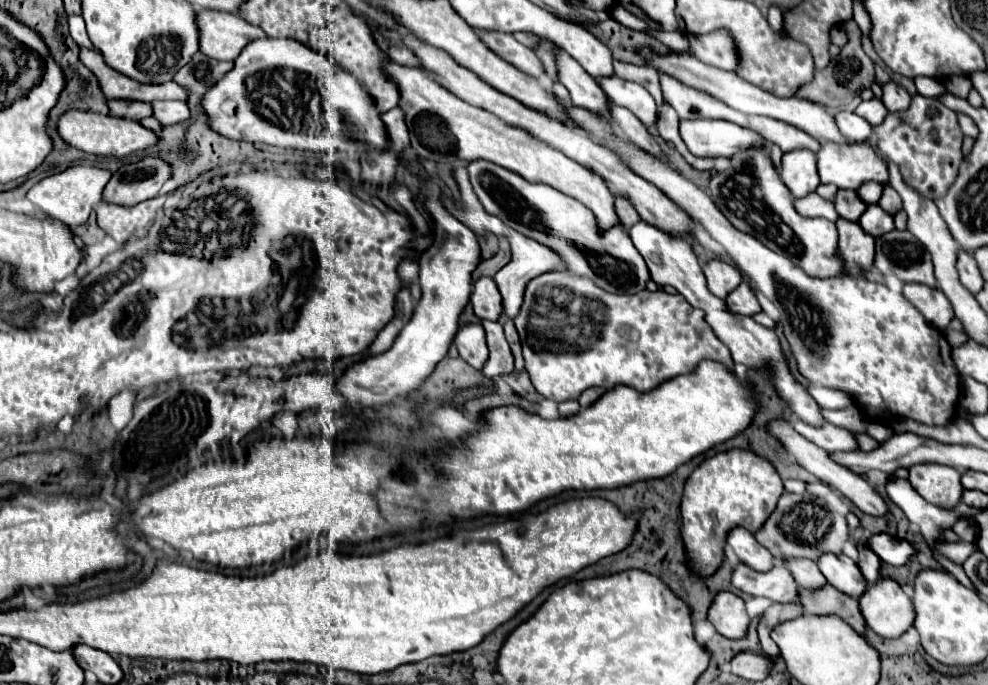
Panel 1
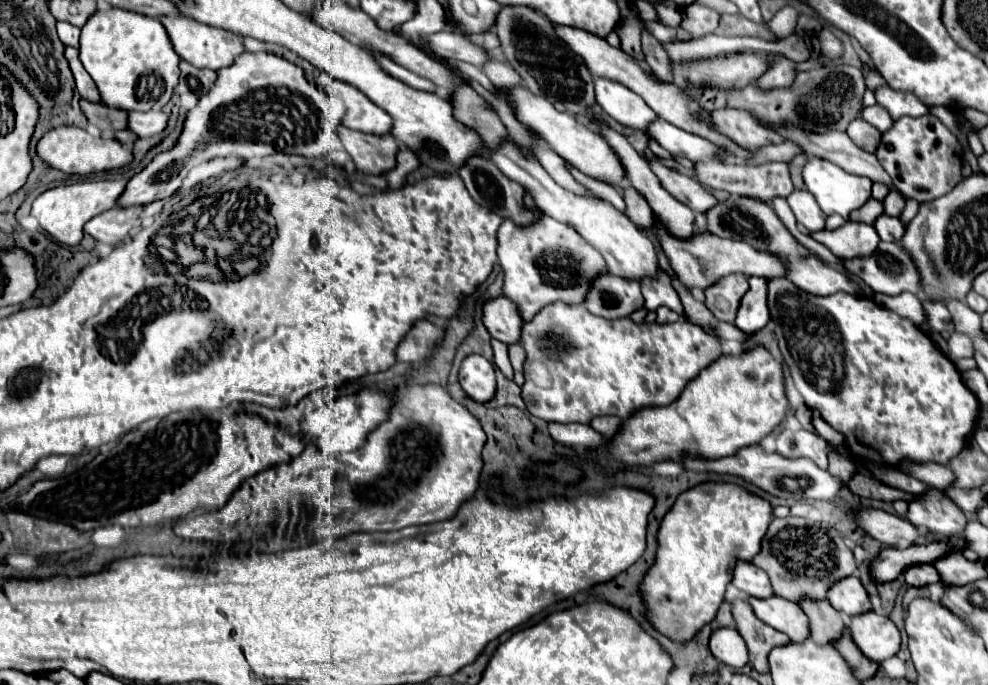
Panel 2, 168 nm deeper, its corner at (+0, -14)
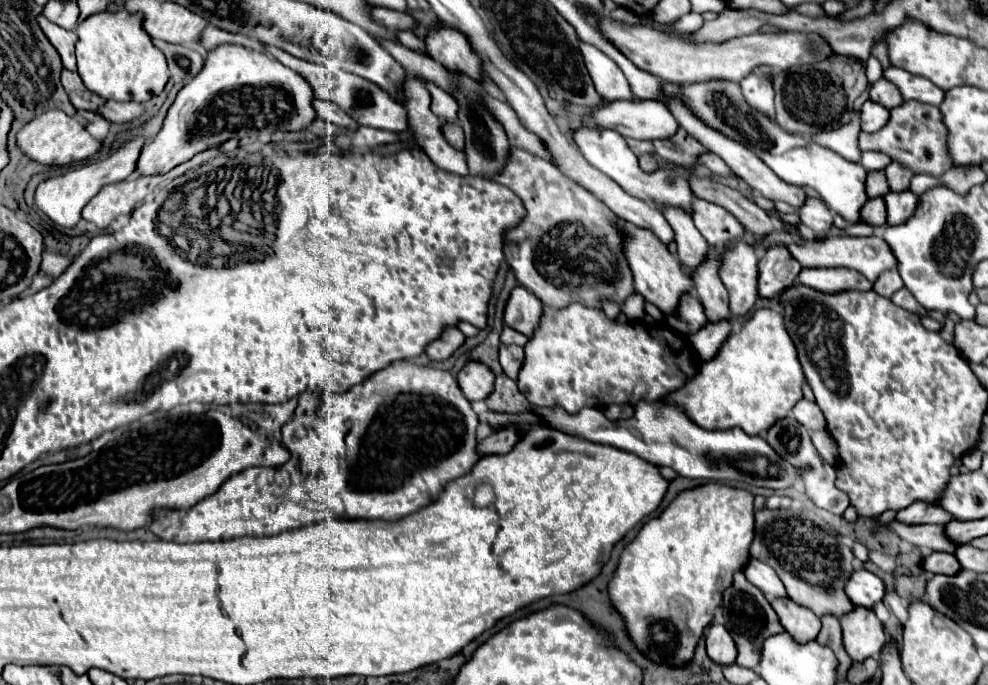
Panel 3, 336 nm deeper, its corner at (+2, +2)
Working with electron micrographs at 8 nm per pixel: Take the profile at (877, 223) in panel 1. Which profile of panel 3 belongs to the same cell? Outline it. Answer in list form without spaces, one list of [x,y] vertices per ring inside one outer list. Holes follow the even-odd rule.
[[[903,190],[903,192],[889,192],[885,196],[885,202],[887,202],[887,224],[893,226],[903,224],[913,216],[919,198],[911,190]]]

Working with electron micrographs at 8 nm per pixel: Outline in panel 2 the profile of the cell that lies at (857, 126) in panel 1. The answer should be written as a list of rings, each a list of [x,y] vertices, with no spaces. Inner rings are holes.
[[[853,120],[847,128],[847,134],[865,152],[875,152],[875,148],[879,146],[879,140],[881,140],[881,134],[865,120]]]

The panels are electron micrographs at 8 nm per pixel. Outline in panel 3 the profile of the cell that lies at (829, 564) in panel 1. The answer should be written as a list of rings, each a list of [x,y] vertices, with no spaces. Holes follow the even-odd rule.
[[[865,568],[855,570],[845,588],[847,588],[847,596],[851,598],[851,602],[863,608],[873,608],[885,596],[883,580]]]

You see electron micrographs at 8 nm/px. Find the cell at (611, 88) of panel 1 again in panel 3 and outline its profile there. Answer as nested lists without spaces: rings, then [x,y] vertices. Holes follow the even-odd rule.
[[[581,42],[579,50],[583,54],[585,66],[593,78],[593,84],[597,88],[597,92],[607,100],[631,100],[631,88],[627,78],[623,76],[621,68],[607,56],[603,54],[599,48]]]

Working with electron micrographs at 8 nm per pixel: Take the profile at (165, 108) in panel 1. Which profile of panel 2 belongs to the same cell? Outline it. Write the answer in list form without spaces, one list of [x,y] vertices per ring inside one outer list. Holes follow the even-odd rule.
[[[163,110],[129,112],[129,130],[133,130],[139,138],[161,134],[167,128],[167,122],[169,122],[169,116]]]

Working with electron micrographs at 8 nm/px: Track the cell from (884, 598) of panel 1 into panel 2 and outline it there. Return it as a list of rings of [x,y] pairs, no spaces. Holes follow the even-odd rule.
[[[873,610],[853,616],[849,630],[861,652],[877,664],[897,654],[901,648],[901,632],[895,622]]]

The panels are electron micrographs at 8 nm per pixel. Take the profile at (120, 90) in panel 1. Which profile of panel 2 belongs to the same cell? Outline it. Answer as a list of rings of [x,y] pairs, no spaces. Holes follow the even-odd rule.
[[[65,48],[65,58],[69,60],[69,66],[73,70],[73,76],[75,76],[75,86],[81,94],[81,98],[89,100],[89,102],[99,102],[99,104],[105,104],[97,92],[97,86],[93,84],[93,78],[85,72],[83,64],[77,60],[77,50],[75,48]]]

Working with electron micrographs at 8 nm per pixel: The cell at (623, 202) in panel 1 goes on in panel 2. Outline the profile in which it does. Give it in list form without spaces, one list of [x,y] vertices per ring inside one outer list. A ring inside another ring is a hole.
[[[631,186],[623,188],[623,200],[625,200],[625,214],[629,216],[629,220],[633,220],[633,224],[637,224],[641,230],[651,228],[653,224],[653,210],[649,208],[647,200]]]

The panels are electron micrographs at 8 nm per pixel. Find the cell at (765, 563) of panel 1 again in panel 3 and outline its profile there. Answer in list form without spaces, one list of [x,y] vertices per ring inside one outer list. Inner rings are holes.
[[[751,558],[743,572],[745,572],[747,580],[751,584],[755,584],[767,598],[785,598],[787,596],[783,582],[765,562],[759,562],[759,560]]]

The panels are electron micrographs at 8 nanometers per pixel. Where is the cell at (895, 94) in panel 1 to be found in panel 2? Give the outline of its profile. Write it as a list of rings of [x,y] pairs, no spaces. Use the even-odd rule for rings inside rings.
[[[881,86],[875,90],[875,98],[877,98],[877,104],[883,106],[891,116],[893,120],[901,118],[901,116],[923,116],[929,112],[929,108],[917,100],[915,96],[907,94],[907,92],[897,92],[889,86]]]

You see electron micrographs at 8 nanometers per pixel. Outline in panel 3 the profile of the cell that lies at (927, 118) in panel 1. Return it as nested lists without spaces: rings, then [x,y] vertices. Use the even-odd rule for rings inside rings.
[[[905,100],[897,108],[891,110],[891,118],[885,128],[873,134],[859,134],[859,150],[875,150],[885,152],[891,160],[901,162],[903,166],[911,168],[915,174],[933,174],[941,176],[951,168],[951,158],[947,154],[947,130],[941,122],[941,112],[933,104],[925,104],[919,100]]]

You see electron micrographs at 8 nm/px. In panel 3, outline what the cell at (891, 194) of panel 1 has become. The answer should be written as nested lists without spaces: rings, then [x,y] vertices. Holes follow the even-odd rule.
[[[891,162],[887,168],[885,168],[885,174],[887,174],[887,180],[889,180],[889,186],[893,192],[903,192],[909,188],[909,182],[913,178],[913,172],[909,168],[903,168],[903,164],[895,164]]]

